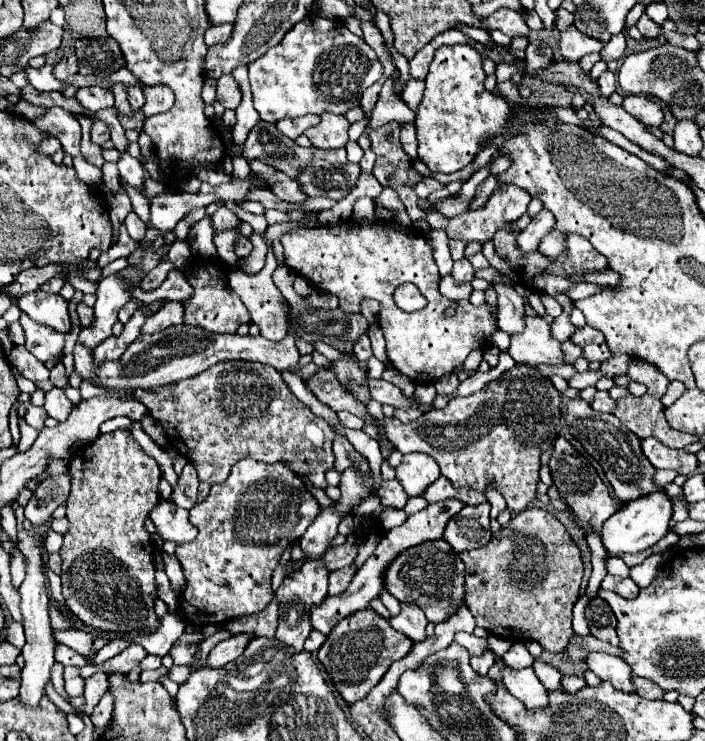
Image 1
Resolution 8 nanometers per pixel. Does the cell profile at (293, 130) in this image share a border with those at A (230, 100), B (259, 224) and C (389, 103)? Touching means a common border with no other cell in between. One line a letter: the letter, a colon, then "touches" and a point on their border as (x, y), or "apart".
A: apart
B: apart
C: apart

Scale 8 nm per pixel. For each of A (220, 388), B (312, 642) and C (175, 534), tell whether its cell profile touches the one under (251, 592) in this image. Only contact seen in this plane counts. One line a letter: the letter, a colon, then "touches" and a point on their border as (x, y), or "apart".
A: touches (262, 462)
B: apart
C: touches (194, 526)

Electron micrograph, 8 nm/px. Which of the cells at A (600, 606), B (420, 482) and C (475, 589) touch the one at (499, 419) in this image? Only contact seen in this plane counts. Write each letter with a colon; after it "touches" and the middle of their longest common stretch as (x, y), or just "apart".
A: apart
B: touches (429, 455)
C: touches (525, 508)

